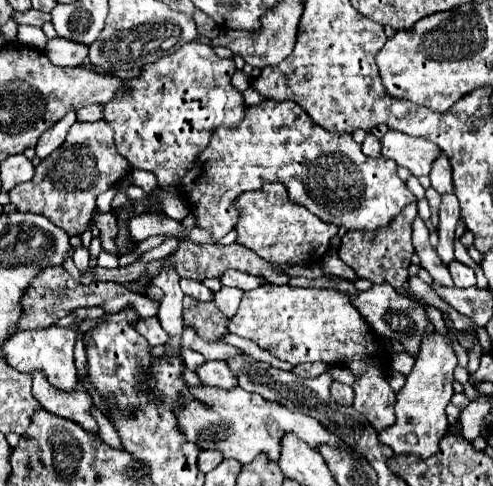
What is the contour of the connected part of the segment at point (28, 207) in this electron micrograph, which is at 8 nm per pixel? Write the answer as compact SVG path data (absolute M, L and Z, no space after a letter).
M107 120L75 122L65 142L49 158L41 160L35 168L35 176L25 184L15 186L9 192L9 198L19 212L43 214L69 236L81 236L93 216L95 198L119 184L129 172L131 166L115 150L113 128Z

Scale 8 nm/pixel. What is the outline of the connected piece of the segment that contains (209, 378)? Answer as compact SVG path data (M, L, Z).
M213 360L213 362L205 362L199 370L197 376L201 378L201 382L205 386L215 386L221 390L233 390L237 388L237 374L229 368L229 364L225 360Z

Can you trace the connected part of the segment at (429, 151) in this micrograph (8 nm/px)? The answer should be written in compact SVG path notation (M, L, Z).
M389 130L381 144L381 156L395 160L397 166L405 166L413 176L429 176L433 162L441 154L427 138L413 138L399 130Z

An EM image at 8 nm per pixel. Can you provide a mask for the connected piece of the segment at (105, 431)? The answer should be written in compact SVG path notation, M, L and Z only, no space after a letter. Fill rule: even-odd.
M93 405L91 412L94 419L98 423L100 438L114 448L123 448L117 432L109 420L98 410L95 405Z

